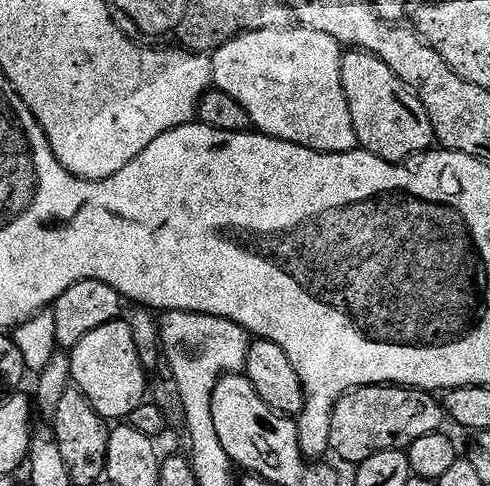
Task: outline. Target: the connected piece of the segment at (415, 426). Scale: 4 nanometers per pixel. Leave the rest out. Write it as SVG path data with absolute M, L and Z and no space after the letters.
M366 385L337 401L329 424L329 447L345 461L360 463L384 449L408 450L415 439L436 433L447 421L442 402L432 392L400 385Z

